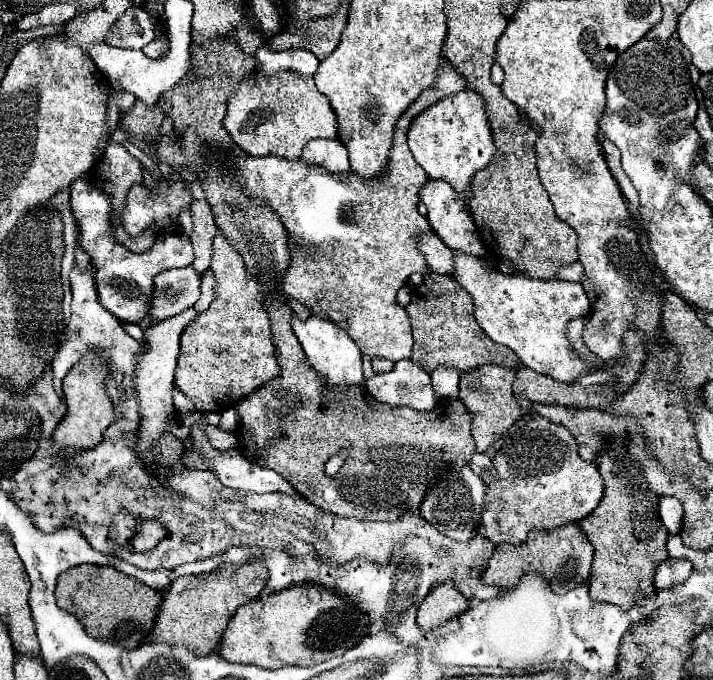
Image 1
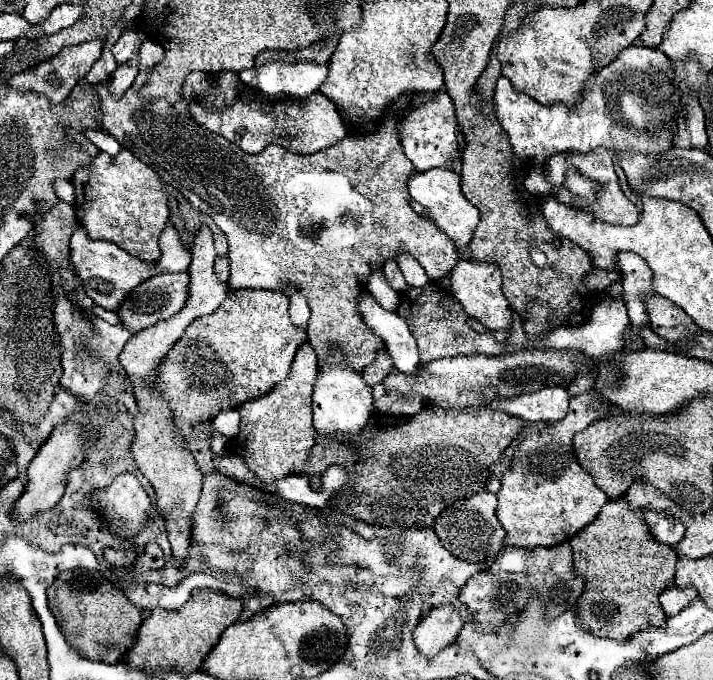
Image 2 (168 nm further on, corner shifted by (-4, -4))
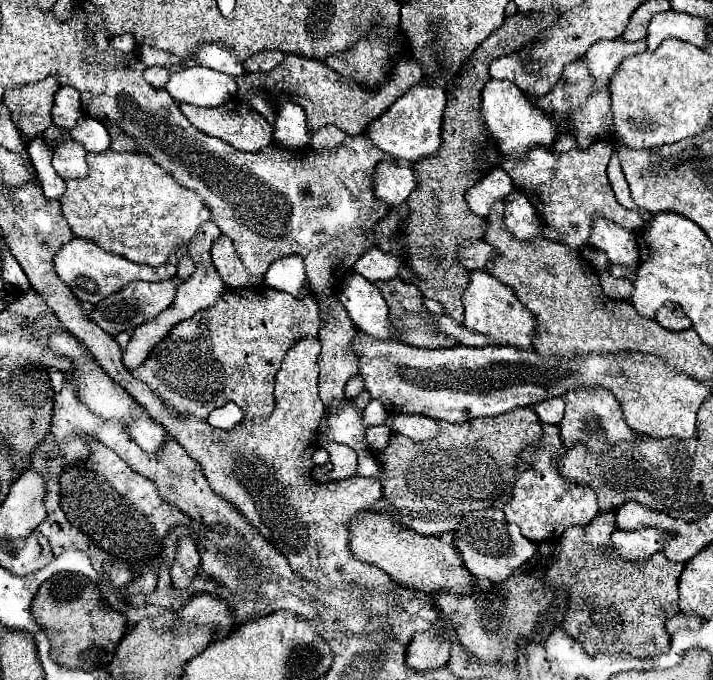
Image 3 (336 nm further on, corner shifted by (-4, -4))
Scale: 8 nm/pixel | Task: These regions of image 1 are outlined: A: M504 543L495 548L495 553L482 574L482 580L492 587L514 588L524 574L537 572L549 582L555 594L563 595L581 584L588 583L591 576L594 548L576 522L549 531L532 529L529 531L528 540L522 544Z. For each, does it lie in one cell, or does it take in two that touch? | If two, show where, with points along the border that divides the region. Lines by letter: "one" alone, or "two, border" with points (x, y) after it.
A: one

